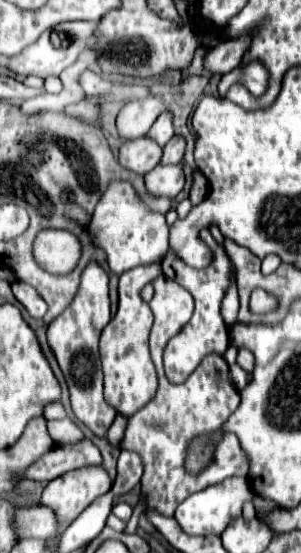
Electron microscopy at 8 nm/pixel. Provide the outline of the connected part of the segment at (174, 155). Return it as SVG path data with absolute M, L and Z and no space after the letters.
M176 134L176 136L164 146L162 164L176 164L176 162L182 162L184 150L186 150L186 140L184 140L184 136L178 136L178 134Z

